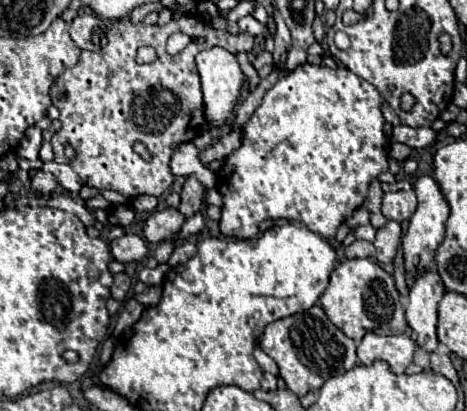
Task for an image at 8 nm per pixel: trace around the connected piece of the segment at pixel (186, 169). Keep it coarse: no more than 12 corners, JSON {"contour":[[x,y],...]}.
{"contour":[[185,142],[171,158],[173,174],[195,174],[209,190],[215,172],[201,162],[193,142]]}

